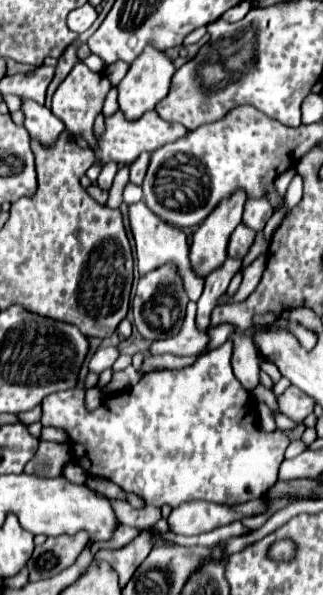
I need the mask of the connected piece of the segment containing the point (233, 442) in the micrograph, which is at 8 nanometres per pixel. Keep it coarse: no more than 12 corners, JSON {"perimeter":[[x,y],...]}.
{"perimeter":[[226,342],[42,426],[146,506],[248,502],[290,438],[248,418]]}

